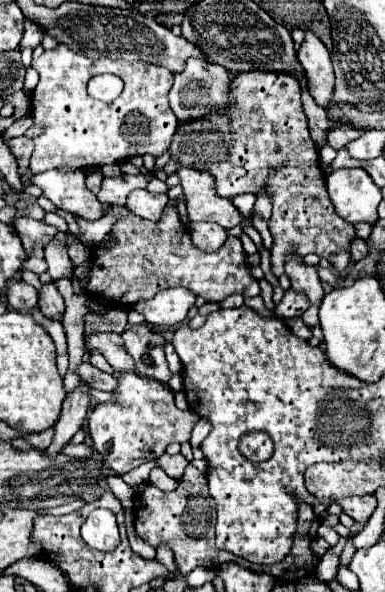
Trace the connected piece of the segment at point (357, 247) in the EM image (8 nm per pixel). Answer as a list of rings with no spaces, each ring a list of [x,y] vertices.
[[[355,238],[355,240],[351,242],[349,250],[351,250],[351,258],[353,258],[353,262],[357,262],[357,260],[361,260],[361,258],[367,254],[367,244],[365,244],[365,240]]]

